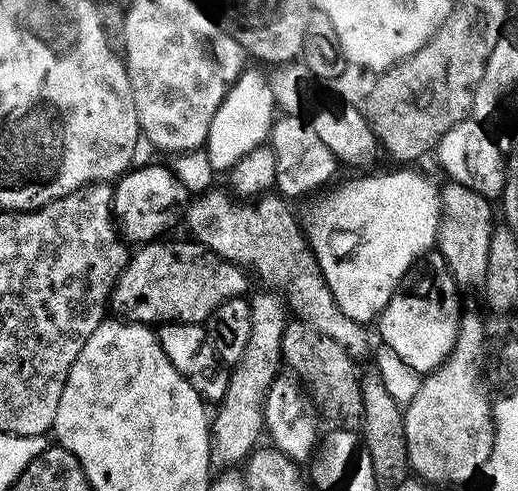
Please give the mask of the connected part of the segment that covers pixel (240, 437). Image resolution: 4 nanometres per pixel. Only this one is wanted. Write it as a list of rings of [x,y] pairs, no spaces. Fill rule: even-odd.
[[[265,291],[269,293],[257,293],[251,297],[251,335],[247,335],[247,347],[243,349],[243,355],[236,365],[232,366],[229,373],[229,390],[225,393],[225,399],[220,406],[221,414],[215,417],[215,457],[222,461],[222,466],[236,466],[236,461],[248,458],[251,450],[258,444],[257,436],[263,433],[263,402],[265,393],[273,384],[274,378],[279,375],[277,368],[282,368],[281,339],[287,324],[287,302],[280,292]]]

